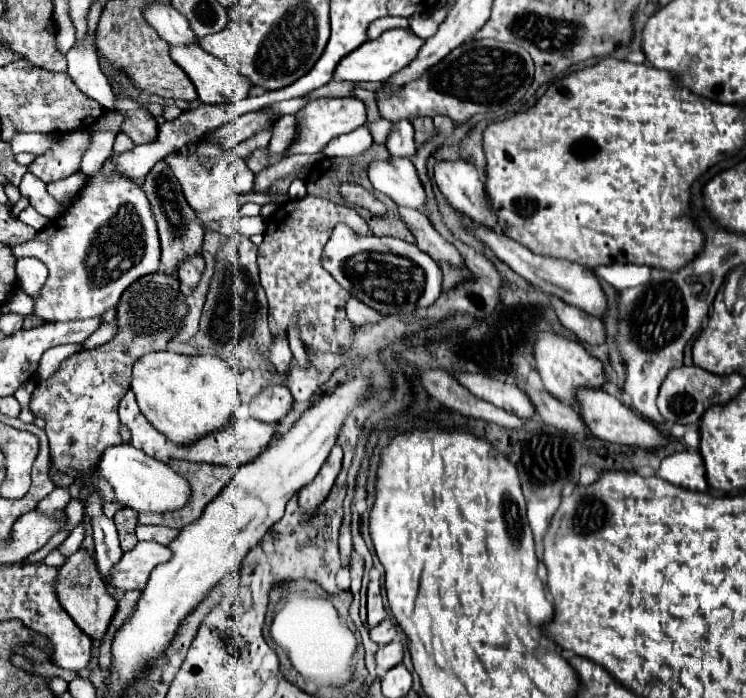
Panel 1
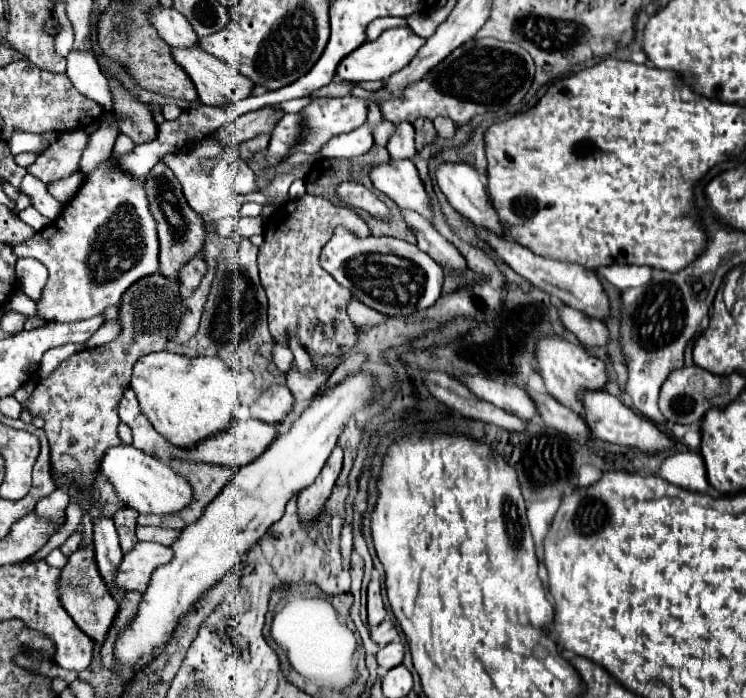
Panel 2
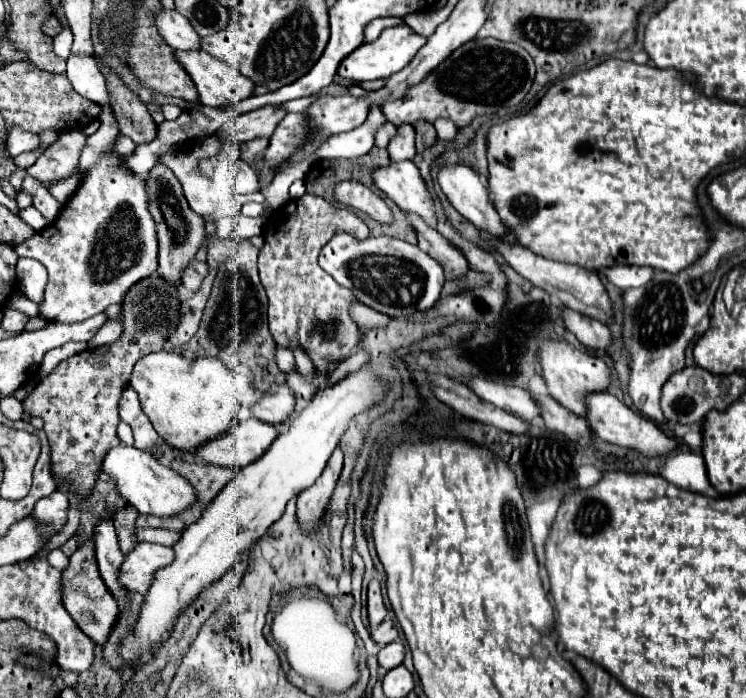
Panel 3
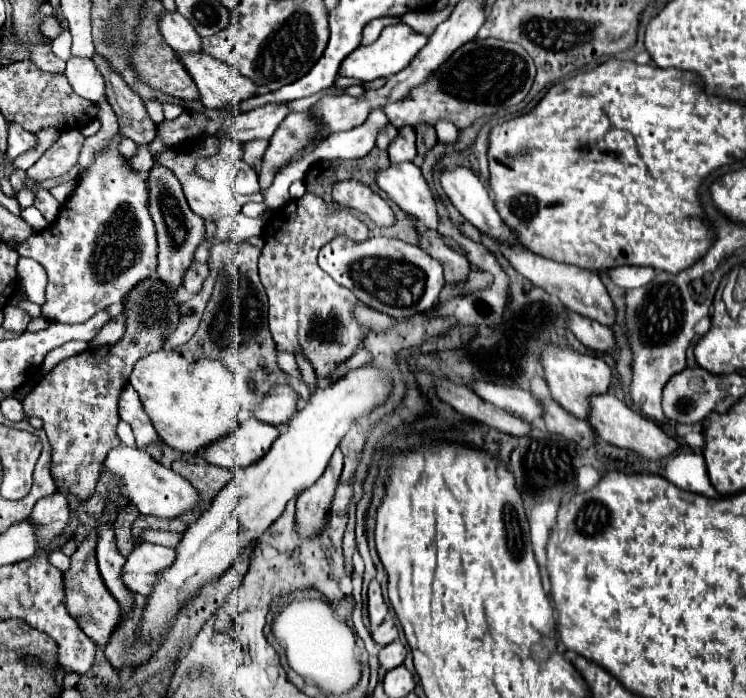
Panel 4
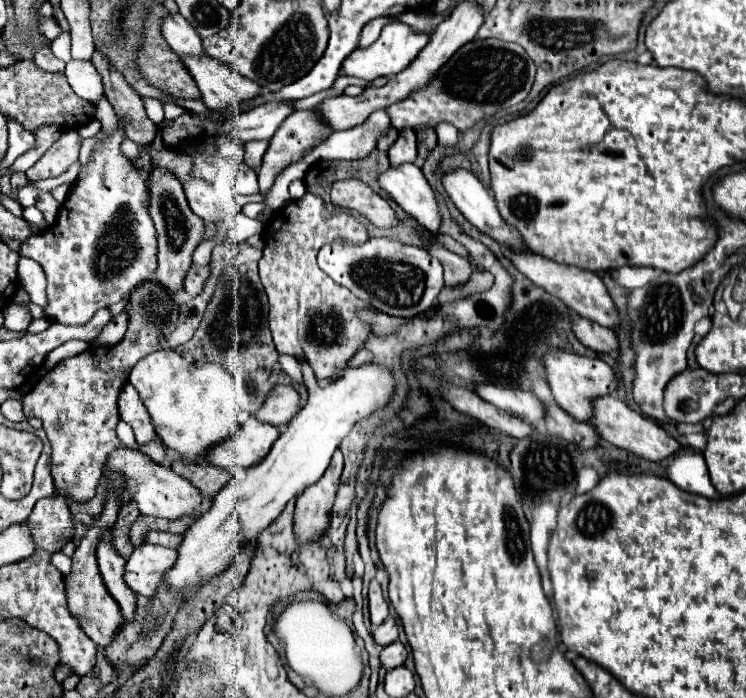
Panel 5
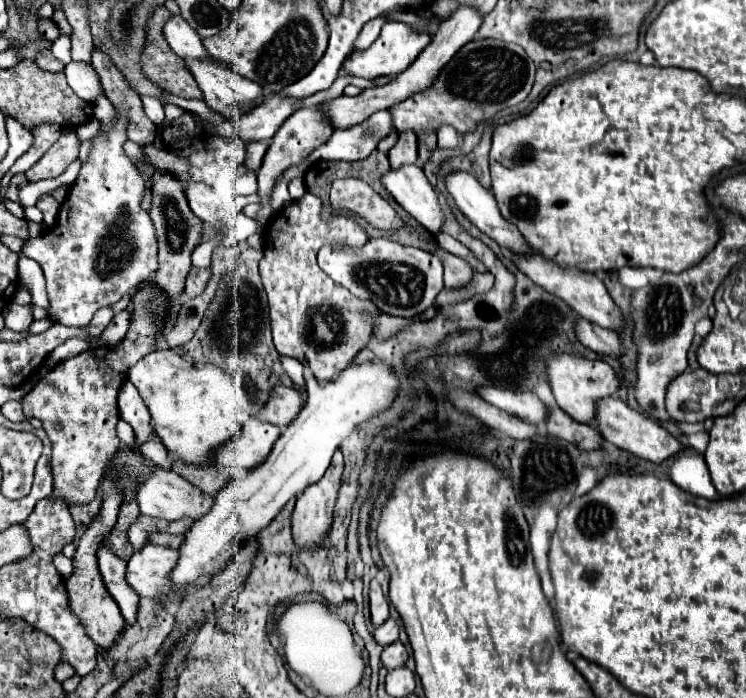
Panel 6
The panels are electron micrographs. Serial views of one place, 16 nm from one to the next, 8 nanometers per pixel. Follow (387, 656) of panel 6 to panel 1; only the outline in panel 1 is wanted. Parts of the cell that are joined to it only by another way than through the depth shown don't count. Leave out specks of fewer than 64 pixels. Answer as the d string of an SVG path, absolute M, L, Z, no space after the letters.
M398 640L390 642L388 646L380 648L378 654L376 654L376 664L382 668L382 670L390 670L394 668L396 664L402 662L402 656L404 656L404 648Z

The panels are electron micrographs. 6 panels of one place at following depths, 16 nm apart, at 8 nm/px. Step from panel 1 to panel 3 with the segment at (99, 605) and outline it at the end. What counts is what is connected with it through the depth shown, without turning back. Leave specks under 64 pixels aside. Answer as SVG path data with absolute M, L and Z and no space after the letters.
M94 532L88 542L80 544L80 548L70 558L70 566L62 572L62 592L64 592L64 606L70 612L70 616L78 622L82 632L88 634L96 644L104 646L110 636L110 630L118 622L120 606L114 600L114 596L108 592L108 588L102 586L94 556Z

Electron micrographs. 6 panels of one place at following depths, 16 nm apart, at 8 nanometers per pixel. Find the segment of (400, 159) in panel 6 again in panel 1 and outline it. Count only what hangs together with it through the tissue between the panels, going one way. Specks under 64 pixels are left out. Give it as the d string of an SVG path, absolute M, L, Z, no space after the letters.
M408 120L394 124L394 132L390 134L386 148L392 158L412 158L416 154L414 146L414 128Z

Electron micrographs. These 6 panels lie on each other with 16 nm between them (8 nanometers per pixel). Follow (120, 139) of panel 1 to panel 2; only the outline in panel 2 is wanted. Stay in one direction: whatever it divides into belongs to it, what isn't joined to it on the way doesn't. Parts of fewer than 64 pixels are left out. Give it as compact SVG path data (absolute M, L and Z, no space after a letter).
M119 133L114 148L116 149L116 155L128 153L134 149L135 145L133 141L126 135Z

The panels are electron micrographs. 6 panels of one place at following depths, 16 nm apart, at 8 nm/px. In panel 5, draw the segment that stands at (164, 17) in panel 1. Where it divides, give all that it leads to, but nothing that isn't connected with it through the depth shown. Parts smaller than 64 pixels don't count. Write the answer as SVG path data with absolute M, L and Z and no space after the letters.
M170 14L164 20L162 34L178 56L204 56L206 54L198 32L180 14Z

